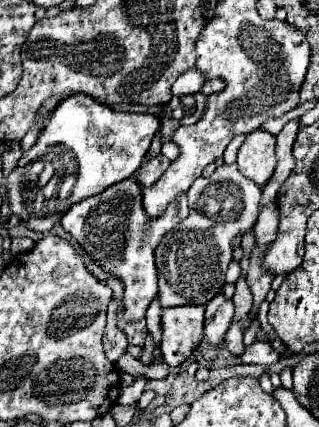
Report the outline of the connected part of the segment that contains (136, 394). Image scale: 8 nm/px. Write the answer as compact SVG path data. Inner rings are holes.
M136 375L136 383L134 385L124 385L120 389L120 397L118 397L118 405L126 405L126 407L132 407L138 403L138 399L142 397L142 391L146 387L146 377L142 375Z

